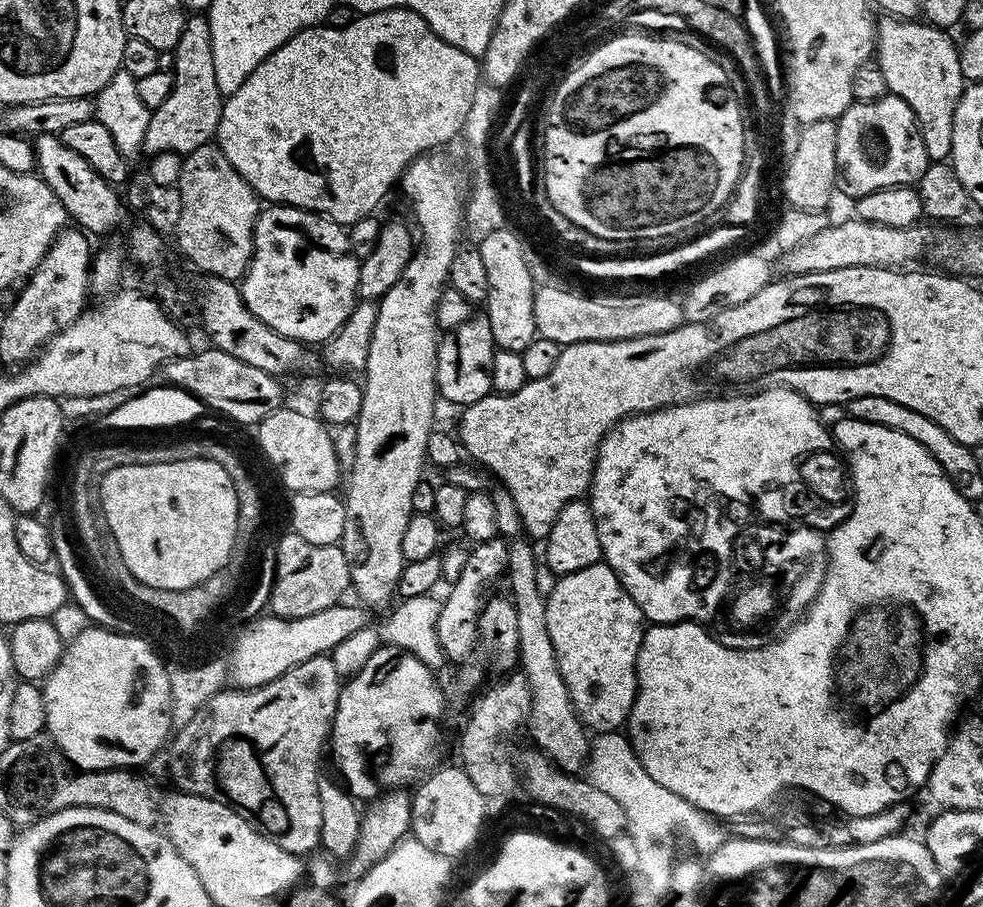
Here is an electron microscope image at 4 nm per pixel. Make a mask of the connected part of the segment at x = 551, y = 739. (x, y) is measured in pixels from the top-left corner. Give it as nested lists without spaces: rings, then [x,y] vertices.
[[[496,486],[490,492],[494,502],[494,518],[498,521],[497,533],[508,544],[508,566],[506,581],[512,589],[510,595],[518,610],[518,646],[520,647],[519,671],[524,681],[530,686],[532,695],[532,736],[541,744],[548,754],[557,752],[568,760],[580,760],[588,752],[589,729],[576,712],[574,702],[570,698],[570,690],[560,673],[560,667],[554,654],[554,642],[550,642],[550,630],[546,627],[546,596],[540,593],[540,572],[536,569],[538,552],[531,548],[529,537],[525,535],[524,523],[518,514],[518,506],[514,506],[514,498],[510,490]]]

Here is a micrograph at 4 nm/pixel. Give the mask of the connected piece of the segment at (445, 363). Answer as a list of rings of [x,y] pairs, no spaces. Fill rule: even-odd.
[[[474,314],[466,322],[462,322],[461,325],[454,328],[452,331],[445,331],[443,335],[439,337],[436,346],[436,391],[441,401],[449,400],[452,404],[460,404],[459,406],[467,406],[478,402],[482,398],[486,398],[492,392],[492,359],[494,354],[498,351],[496,343],[494,342],[494,334],[490,334],[490,322],[488,321],[487,315]]]

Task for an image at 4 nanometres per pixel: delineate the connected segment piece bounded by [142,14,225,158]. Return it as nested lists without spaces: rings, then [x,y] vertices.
[[[192,14],[182,26],[182,38],[170,53],[170,71],[174,78],[174,90],[166,102],[152,112],[143,144],[143,151],[155,158],[161,153],[187,154],[198,146],[213,143],[220,125],[225,97],[218,90],[218,77],[214,74],[214,46],[210,38],[207,15]]]

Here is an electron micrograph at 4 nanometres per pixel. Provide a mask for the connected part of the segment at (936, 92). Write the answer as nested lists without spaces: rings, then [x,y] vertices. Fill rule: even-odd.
[[[885,15],[884,21],[875,25],[876,42],[874,59],[886,77],[886,86],[891,95],[902,98],[916,119],[916,125],[922,138],[922,146],[926,146],[929,161],[944,162],[952,155],[952,135],[954,134],[954,114],[958,102],[962,98],[966,81],[960,65],[960,49],[957,41],[951,40],[949,33],[934,24],[921,22],[919,19],[898,20],[894,16]]]

